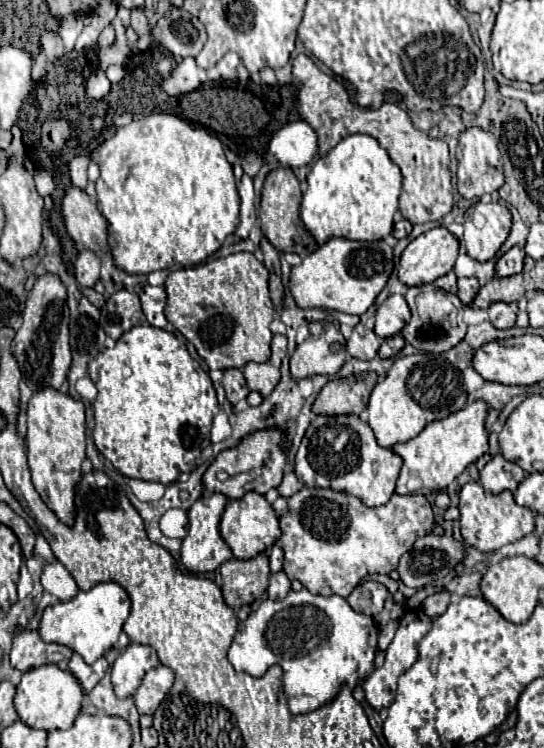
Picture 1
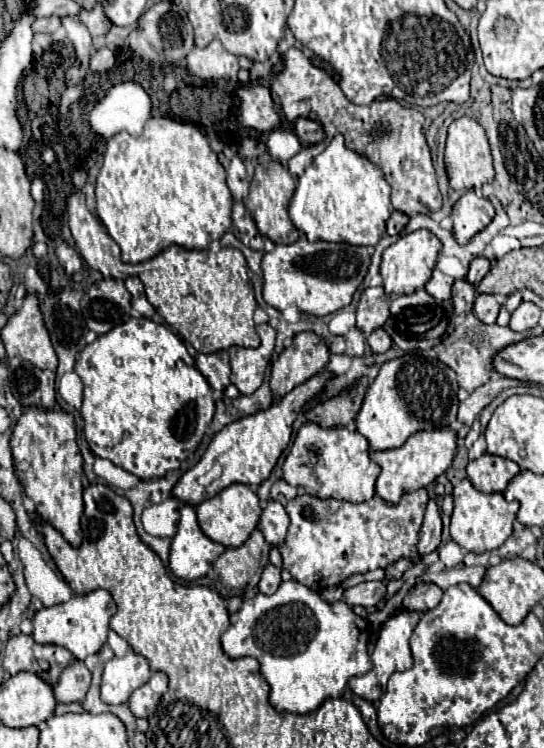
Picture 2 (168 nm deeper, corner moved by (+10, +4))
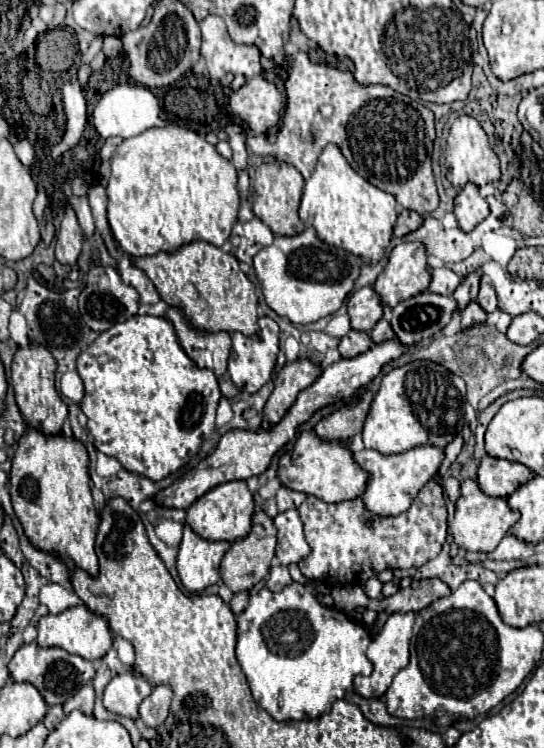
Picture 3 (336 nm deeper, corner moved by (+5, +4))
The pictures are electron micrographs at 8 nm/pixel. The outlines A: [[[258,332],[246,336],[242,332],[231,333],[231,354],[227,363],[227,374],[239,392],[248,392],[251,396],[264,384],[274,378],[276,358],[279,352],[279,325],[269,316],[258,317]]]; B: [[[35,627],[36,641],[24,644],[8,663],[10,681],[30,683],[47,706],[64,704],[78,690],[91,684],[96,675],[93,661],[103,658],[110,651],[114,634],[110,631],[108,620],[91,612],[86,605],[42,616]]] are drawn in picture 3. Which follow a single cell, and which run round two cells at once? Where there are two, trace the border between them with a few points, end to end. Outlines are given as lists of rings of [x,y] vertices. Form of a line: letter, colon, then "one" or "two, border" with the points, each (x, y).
A: one
B: two, border (35, 642), (44, 647), (61, 647), (70, 653), (92, 661)

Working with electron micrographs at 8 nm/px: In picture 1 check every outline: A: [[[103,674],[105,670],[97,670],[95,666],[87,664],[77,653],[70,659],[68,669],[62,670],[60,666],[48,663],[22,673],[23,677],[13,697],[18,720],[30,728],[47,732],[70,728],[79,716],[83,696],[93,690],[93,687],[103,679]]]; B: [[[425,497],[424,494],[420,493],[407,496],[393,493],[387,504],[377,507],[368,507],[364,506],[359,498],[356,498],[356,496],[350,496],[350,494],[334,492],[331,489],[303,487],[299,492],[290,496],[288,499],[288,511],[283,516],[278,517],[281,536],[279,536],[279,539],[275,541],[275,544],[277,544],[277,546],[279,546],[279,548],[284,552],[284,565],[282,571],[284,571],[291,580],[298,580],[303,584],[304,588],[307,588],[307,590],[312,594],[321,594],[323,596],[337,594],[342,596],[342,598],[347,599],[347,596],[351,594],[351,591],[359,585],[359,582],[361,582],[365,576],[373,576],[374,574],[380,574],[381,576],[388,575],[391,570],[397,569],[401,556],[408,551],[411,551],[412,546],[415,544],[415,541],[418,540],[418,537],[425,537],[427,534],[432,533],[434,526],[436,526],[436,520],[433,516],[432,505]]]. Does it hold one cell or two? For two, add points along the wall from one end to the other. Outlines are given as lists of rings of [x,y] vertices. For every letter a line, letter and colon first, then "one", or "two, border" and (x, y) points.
A: two, border (68, 668), (68, 671), (78, 681), (84, 694)
B: one

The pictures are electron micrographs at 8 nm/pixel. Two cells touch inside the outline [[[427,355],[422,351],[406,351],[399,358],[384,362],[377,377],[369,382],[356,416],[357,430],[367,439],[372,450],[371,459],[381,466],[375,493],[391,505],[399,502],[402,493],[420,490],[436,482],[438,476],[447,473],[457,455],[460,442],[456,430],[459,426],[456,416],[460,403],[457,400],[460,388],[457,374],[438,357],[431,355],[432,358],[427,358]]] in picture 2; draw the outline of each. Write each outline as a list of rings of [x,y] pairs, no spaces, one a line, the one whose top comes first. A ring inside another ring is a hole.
[[[406,351],[399,358],[387,360],[380,366],[379,374],[372,382],[362,398],[362,406],[356,416],[357,430],[369,442],[372,451],[389,450],[399,448],[405,444],[409,436],[419,432],[419,430],[430,430],[450,426],[457,428],[457,412],[459,400],[457,391],[459,384],[457,374],[453,368],[447,366],[438,357],[431,355],[427,358],[427,353],[422,351]]]
[[[444,426],[430,430],[419,430],[407,438],[405,444],[399,448],[372,451],[371,459],[381,466],[381,474],[377,478],[375,493],[387,503],[397,504],[402,493],[413,492],[436,482],[438,476],[446,474],[453,459],[457,455],[457,428]]]

